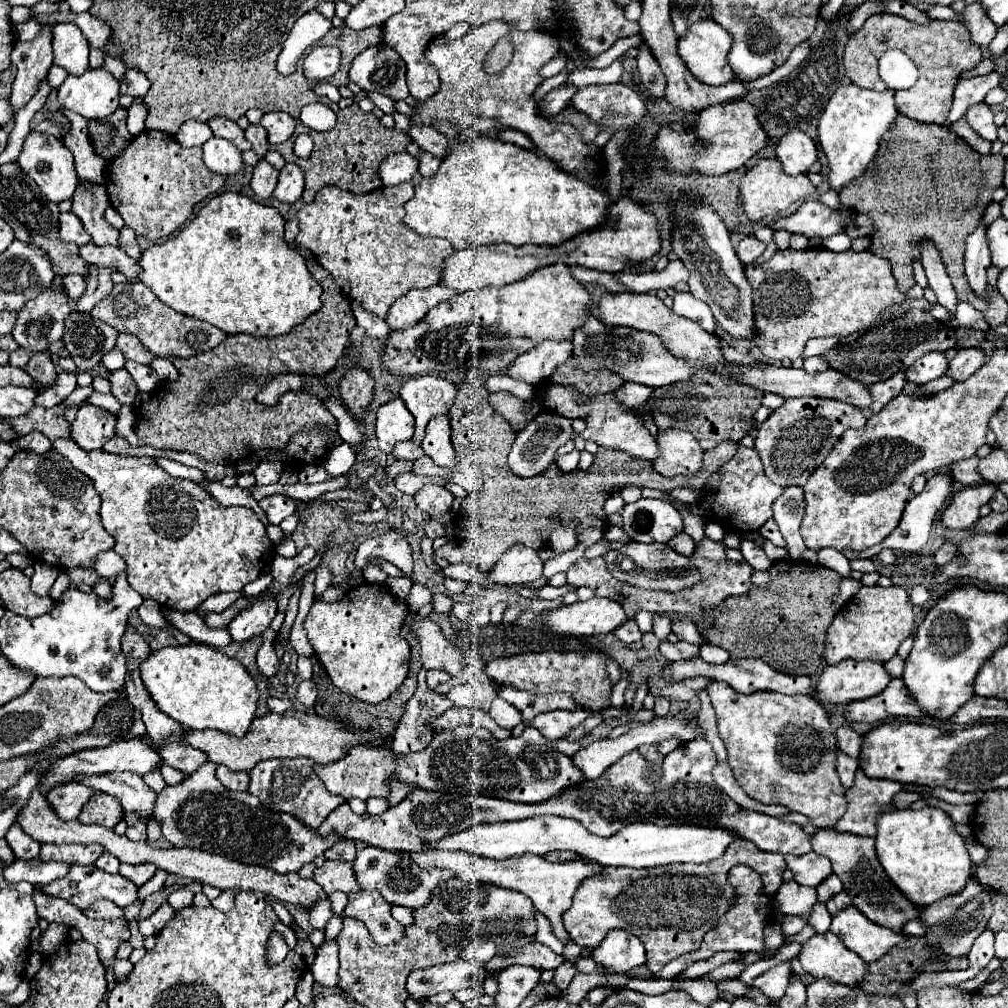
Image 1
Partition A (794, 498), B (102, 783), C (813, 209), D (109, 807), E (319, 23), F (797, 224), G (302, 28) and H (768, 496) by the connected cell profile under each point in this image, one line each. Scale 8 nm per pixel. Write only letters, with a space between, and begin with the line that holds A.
A
B
C F
D
E G
H

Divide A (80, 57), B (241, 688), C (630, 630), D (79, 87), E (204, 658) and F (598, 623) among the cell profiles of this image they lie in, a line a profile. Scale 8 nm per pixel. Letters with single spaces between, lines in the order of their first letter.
A
B E
C
D
F

